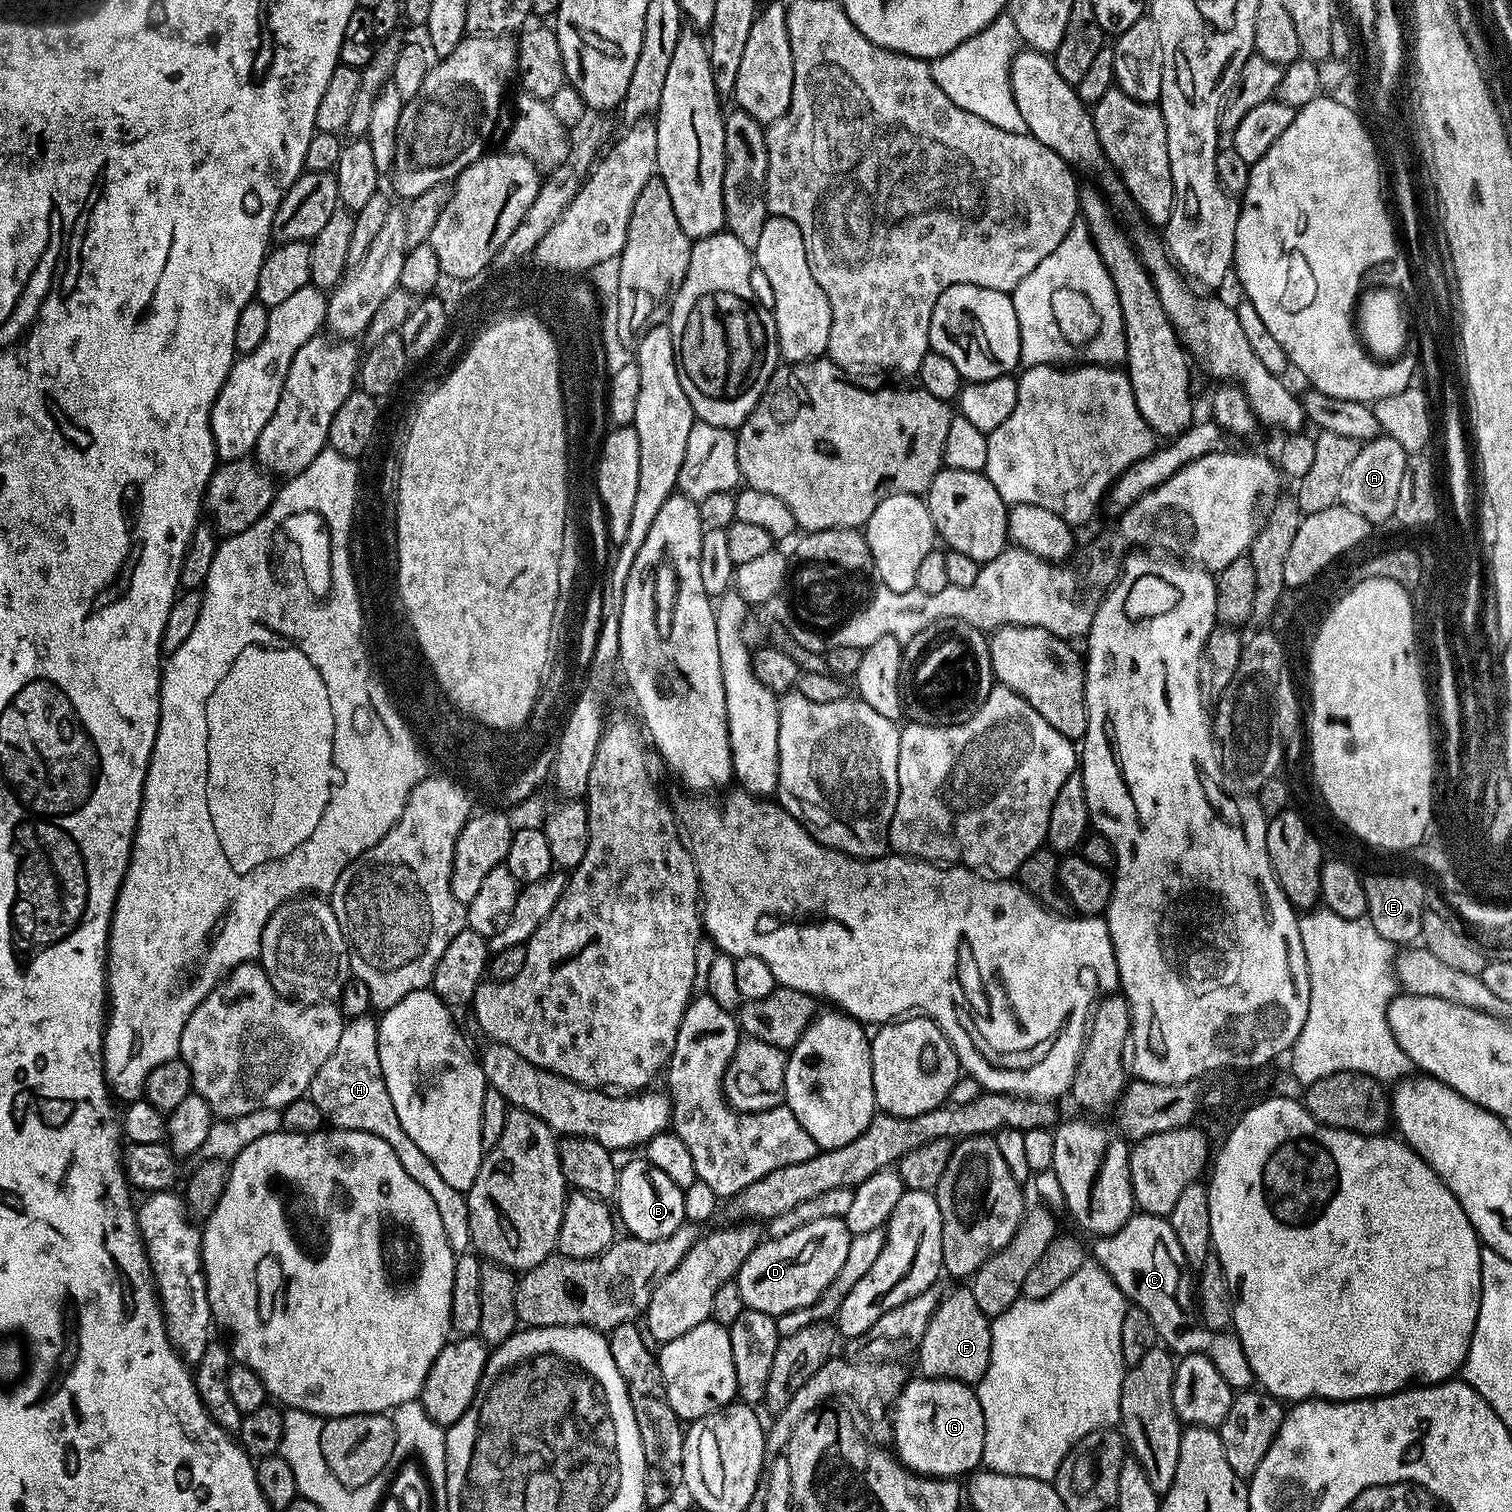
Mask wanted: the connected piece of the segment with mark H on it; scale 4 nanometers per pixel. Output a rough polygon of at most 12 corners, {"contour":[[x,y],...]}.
{"contour":[[371,1015],[345,1023],[306,1093],[332,1128],[374,1134],[434,1198],[454,1254],[468,1197],[402,1130]]}

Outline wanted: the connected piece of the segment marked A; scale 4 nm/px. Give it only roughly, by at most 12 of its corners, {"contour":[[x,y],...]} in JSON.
{"contour":[[1383,434],[1361,443],[1340,503],[1369,525],[1396,515],[1409,453]]}

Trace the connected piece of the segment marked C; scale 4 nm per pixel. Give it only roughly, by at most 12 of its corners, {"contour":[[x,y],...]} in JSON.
{"contour":[[1135,1213],[1095,1263],[1177,1355],[1203,1352],[1235,1391],[1255,1383],[1240,1337],[1196,1321],[1182,1246]]}

